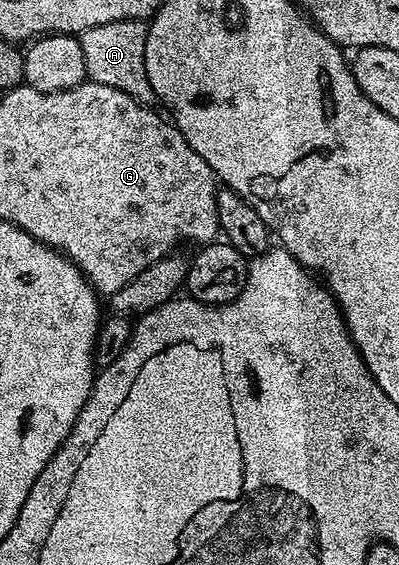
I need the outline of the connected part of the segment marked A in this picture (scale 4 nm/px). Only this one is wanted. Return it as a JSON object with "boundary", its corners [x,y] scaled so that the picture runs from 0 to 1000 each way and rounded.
{"boundary":[[[348,34],[278,37],[278,44],[238,44],[238,51],[211,55],[198,67],[216,135],[248,150],[278,150],[278,158],[318,165],[318,172],[328,172],[343,182],[381,184],[388,170],[363,113],[371,57],[371,46]]]}

